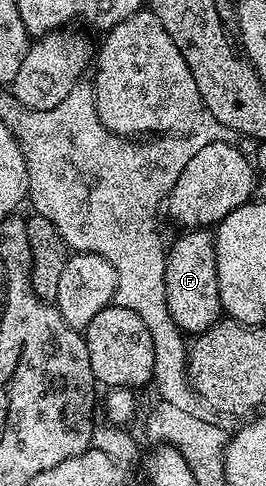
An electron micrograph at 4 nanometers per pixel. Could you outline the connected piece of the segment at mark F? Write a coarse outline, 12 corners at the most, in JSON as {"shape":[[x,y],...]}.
{"shape":[[216,239],[167,247],[166,308],[185,335],[221,321]]}

